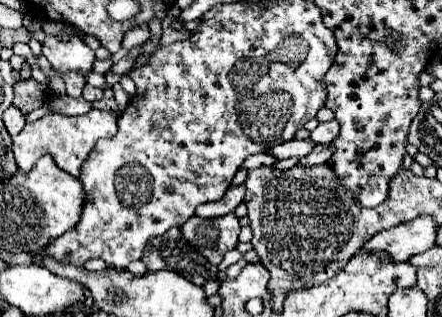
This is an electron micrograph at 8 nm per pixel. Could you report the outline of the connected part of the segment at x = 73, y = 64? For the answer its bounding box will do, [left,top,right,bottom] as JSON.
[42,35,94,75]

